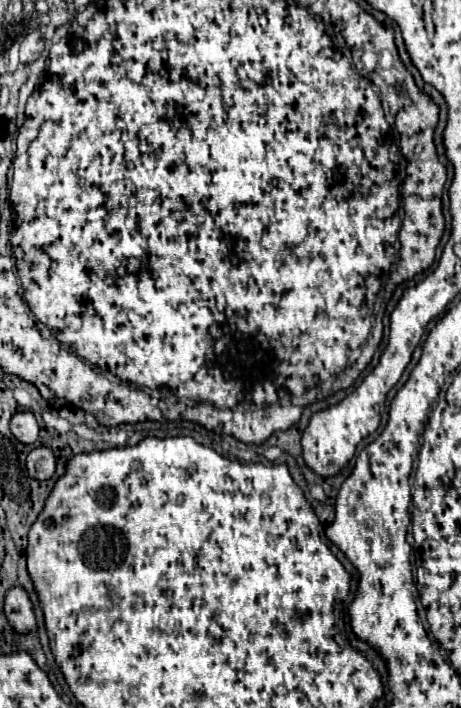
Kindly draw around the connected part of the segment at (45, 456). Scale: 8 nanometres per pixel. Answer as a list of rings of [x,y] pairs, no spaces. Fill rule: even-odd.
[[[46,446],[34,448],[28,454],[26,468],[28,468],[28,476],[32,476],[36,480],[50,480],[54,476],[54,472],[56,472],[56,456]]]

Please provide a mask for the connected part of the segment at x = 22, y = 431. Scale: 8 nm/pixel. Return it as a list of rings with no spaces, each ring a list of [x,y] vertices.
[[[20,412],[12,416],[10,430],[22,444],[34,444],[38,440],[38,422],[32,412]]]

